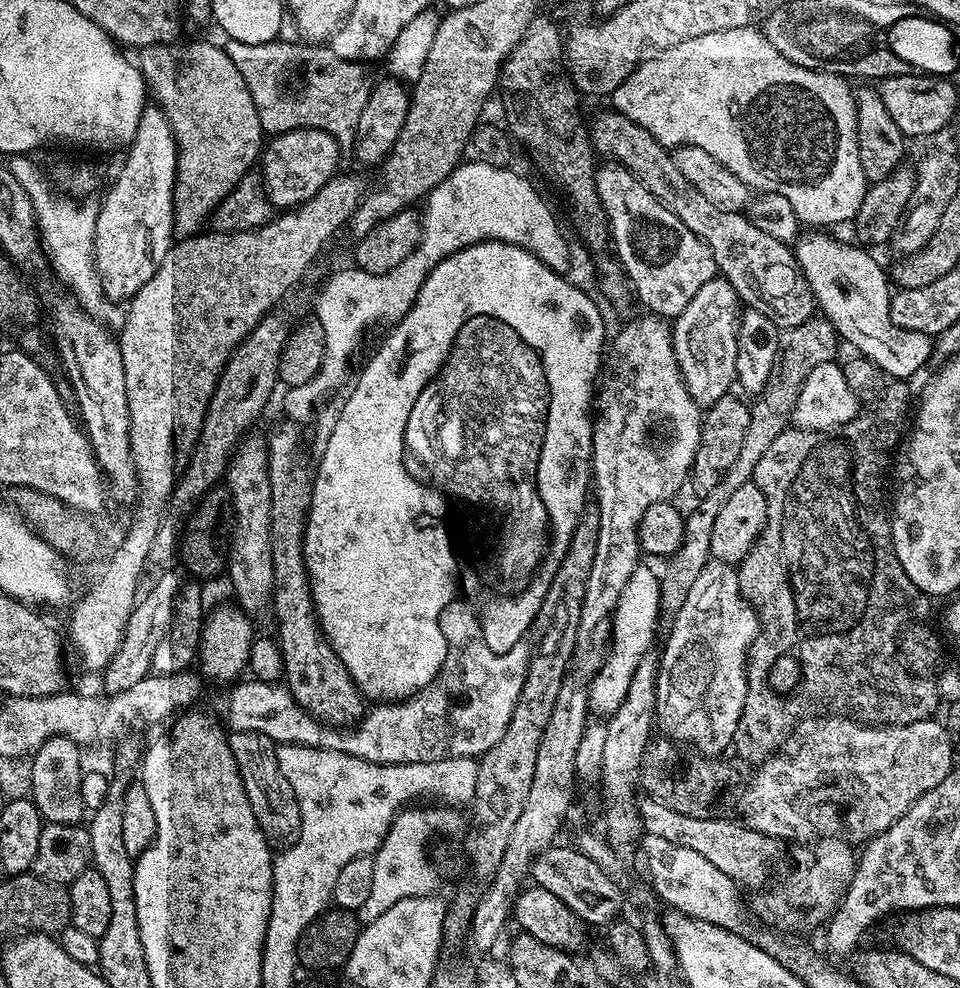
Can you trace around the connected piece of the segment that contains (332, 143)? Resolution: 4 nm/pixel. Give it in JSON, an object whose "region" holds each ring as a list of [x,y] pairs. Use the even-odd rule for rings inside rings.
{"region":[[[315,130],[284,132],[275,137],[262,152],[262,185],[265,195],[280,210],[291,210],[297,204],[306,203],[315,192],[322,190],[322,186],[326,186],[328,180],[337,175],[336,163],[340,155],[342,149],[332,136],[325,136]]]}

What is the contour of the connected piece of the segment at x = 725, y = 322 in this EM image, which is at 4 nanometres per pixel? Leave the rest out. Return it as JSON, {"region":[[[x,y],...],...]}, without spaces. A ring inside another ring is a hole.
{"region":[[[717,278],[702,286],[693,305],[684,313],[682,323],[688,327],[688,356],[692,364],[700,373],[696,381],[691,381],[690,387],[693,396],[701,405],[713,404],[729,391],[731,384],[737,383],[736,363],[740,354],[741,337],[736,337],[740,328],[740,295],[734,290],[729,280]]]}

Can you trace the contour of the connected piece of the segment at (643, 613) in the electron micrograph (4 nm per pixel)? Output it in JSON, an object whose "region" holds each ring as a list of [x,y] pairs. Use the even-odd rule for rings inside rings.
{"region":[[[646,564],[637,567],[629,582],[626,582],[626,590],[623,595],[625,600],[617,605],[610,620],[610,625],[612,624],[610,651],[605,655],[604,663],[601,665],[601,673],[596,673],[589,686],[589,707],[593,711],[596,709],[598,713],[610,716],[625,700],[633,672],[637,668],[640,658],[647,655],[651,649],[649,647],[654,640],[660,590],[662,594],[662,582],[660,584],[657,576]],[[605,674],[606,681],[603,678]]]}

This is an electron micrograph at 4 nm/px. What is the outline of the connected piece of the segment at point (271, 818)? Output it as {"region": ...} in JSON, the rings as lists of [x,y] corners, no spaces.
{"region":[[[257,731],[232,732],[228,736],[228,745],[239,768],[240,779],[250,801],[251,810],[261,831],[269,841],[293,839],[300,832],[301,808],[293,794],[292,787],[281,774],[277,760],[277,743]]]}

